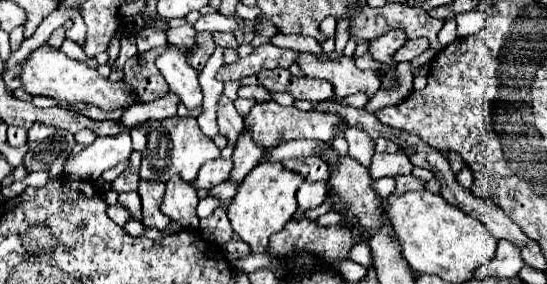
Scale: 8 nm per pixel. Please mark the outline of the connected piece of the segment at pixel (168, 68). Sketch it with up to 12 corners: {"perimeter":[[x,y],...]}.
{"perimeter":[[167,45],[155,65],[189,109],[201,107],[197,71]]}

